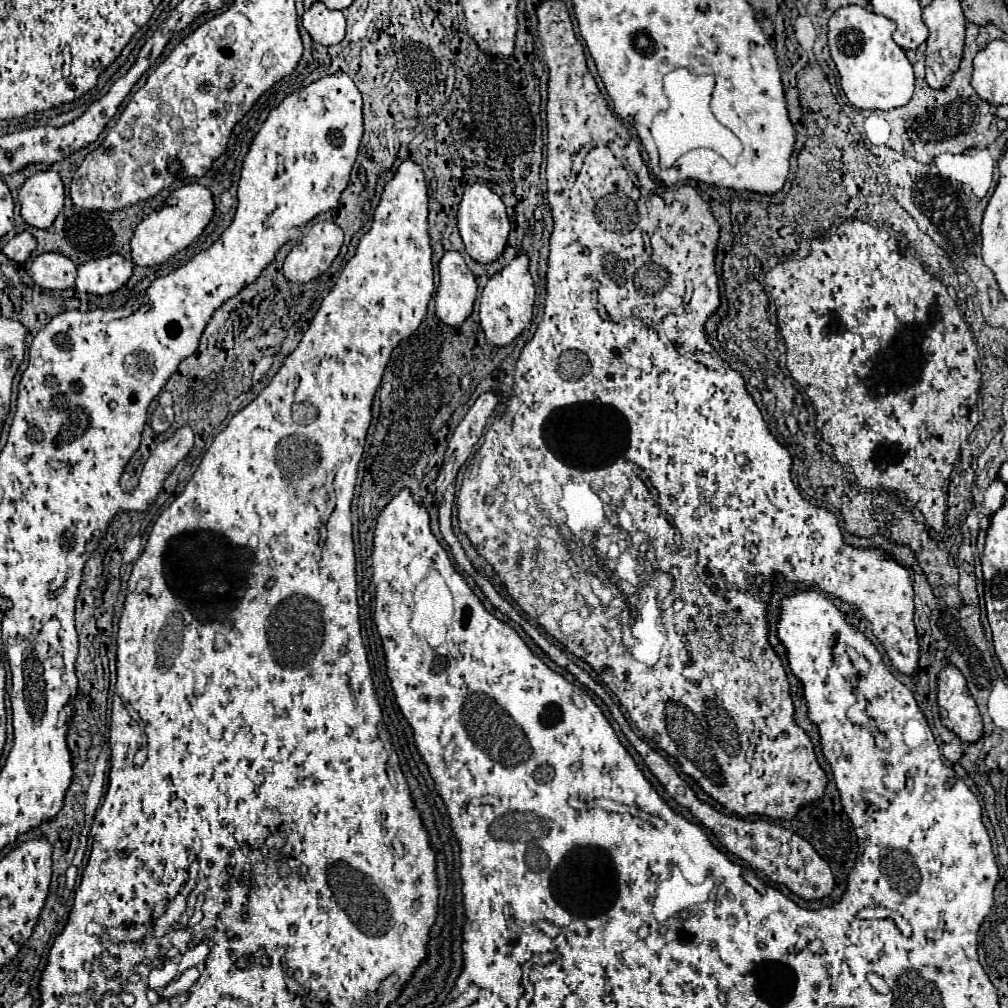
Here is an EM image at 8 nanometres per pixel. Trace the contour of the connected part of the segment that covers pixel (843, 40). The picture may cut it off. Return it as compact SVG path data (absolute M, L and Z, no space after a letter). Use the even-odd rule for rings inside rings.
M849 5L837 9L829 19L829 49L841 75L841 87L857 109L889 111L909 103L913 95L913 67L905 51L893 41L895 23L865 7Z

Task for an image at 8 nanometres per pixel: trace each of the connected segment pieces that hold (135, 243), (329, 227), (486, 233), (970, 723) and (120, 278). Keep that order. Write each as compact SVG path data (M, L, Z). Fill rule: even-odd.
M189 183L175 189L159 209L155 209L149 217L145 217L137 225L135 235L131 239L133 263L143 265L143 267L153 267L153 265L163 263L177 251L185 249L203 233L205 225L213 217L213 211L215 211L215 205L213 205L211 191L207 187L199 183Z
M315 223L313 229L287 255L283 263L283 277L291 283L307 283L319 277L339 255L341 245L343 231L335 223Z
M475 183L465 191L457 209L457 227L463 237L465 251L471 255L471 259L479 263L491 263L497 257L501 257L507 245L509 229L511 229L503 201L499 199L499 195L495 195L489 187L481 183Z
M947 665L939 673L937 703L941 723L953 731L963 743L977 743L983 735L983 723L979 709L967 691L965 677L953 665Z
M117 253L87 261L79 265L77 291L85 291L93 295L113 293L129 281L131 271L133 271L133 263Z

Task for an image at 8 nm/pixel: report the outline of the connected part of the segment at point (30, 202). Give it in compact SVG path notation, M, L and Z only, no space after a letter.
M39 171L19 189L21 217L37 229L49 229L63 209L65 189L57 171Z

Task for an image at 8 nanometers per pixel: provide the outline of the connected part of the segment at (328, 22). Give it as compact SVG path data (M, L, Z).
M315 1L303 15L303 27L315 43L335 45L345 35L345 17L341 11L329 11L321 1Z

